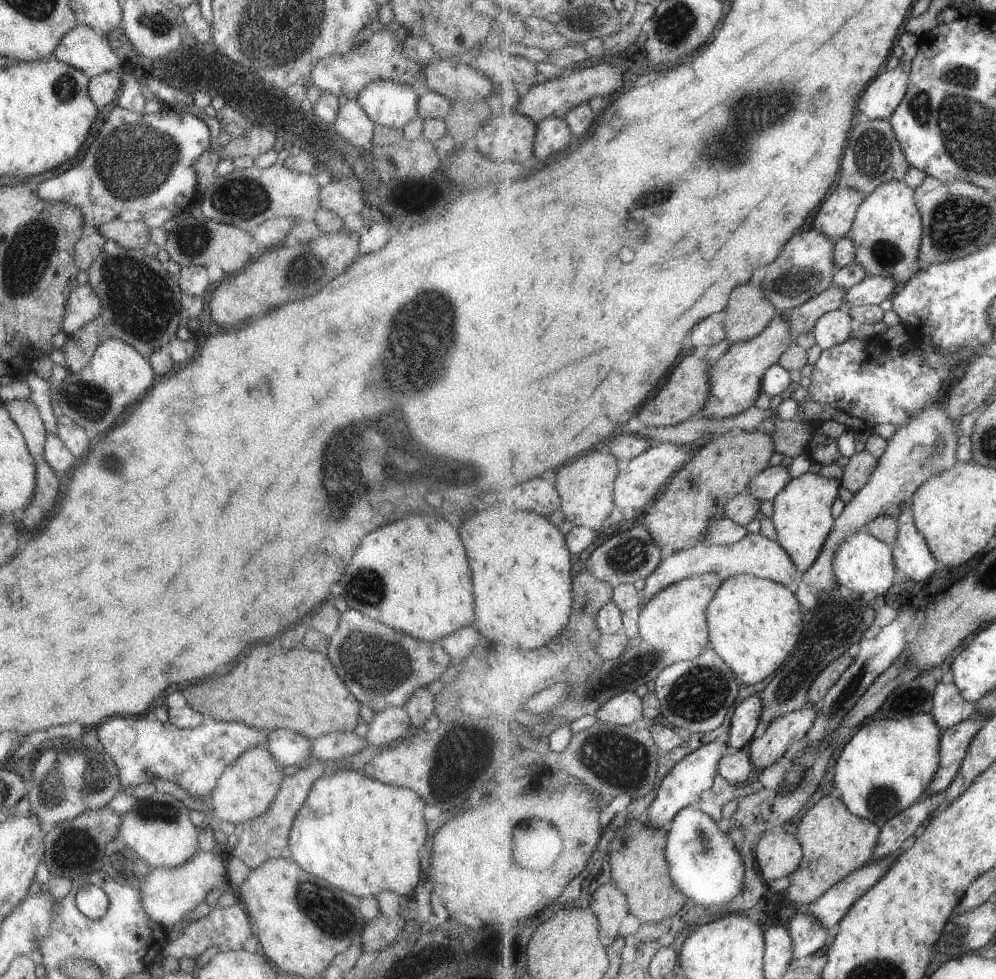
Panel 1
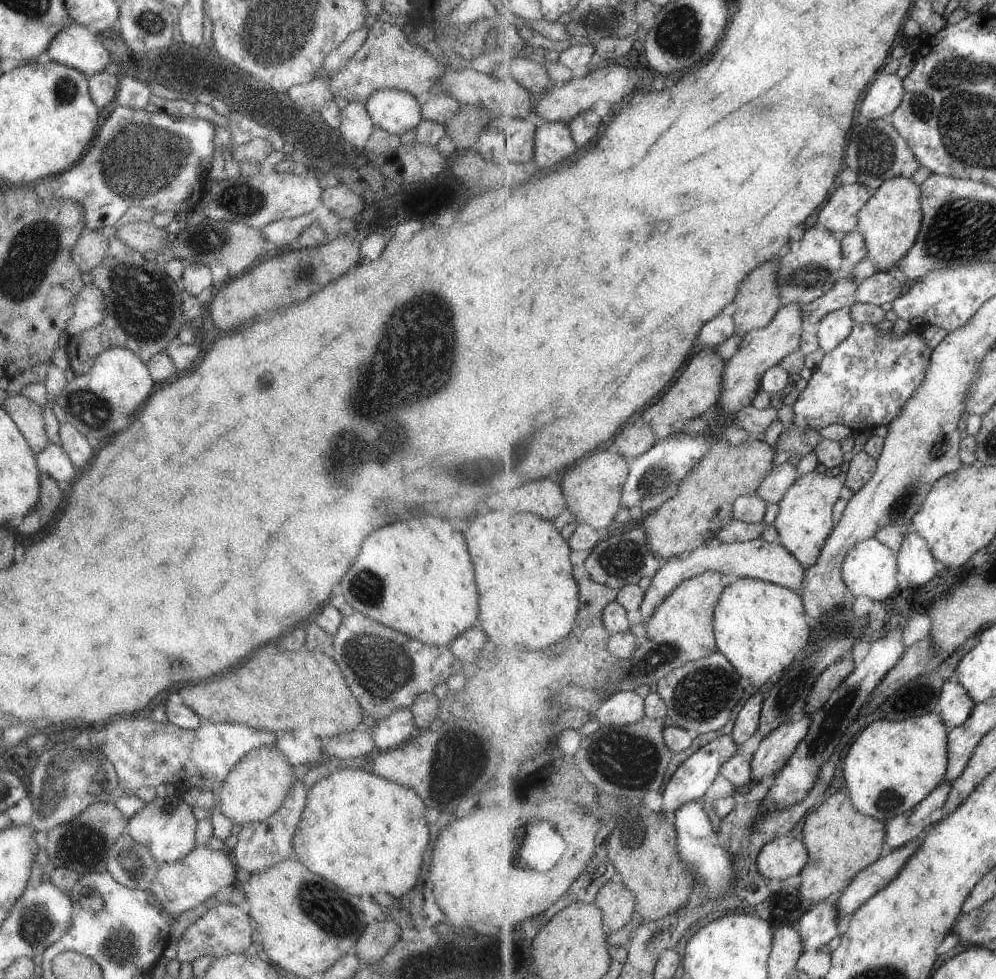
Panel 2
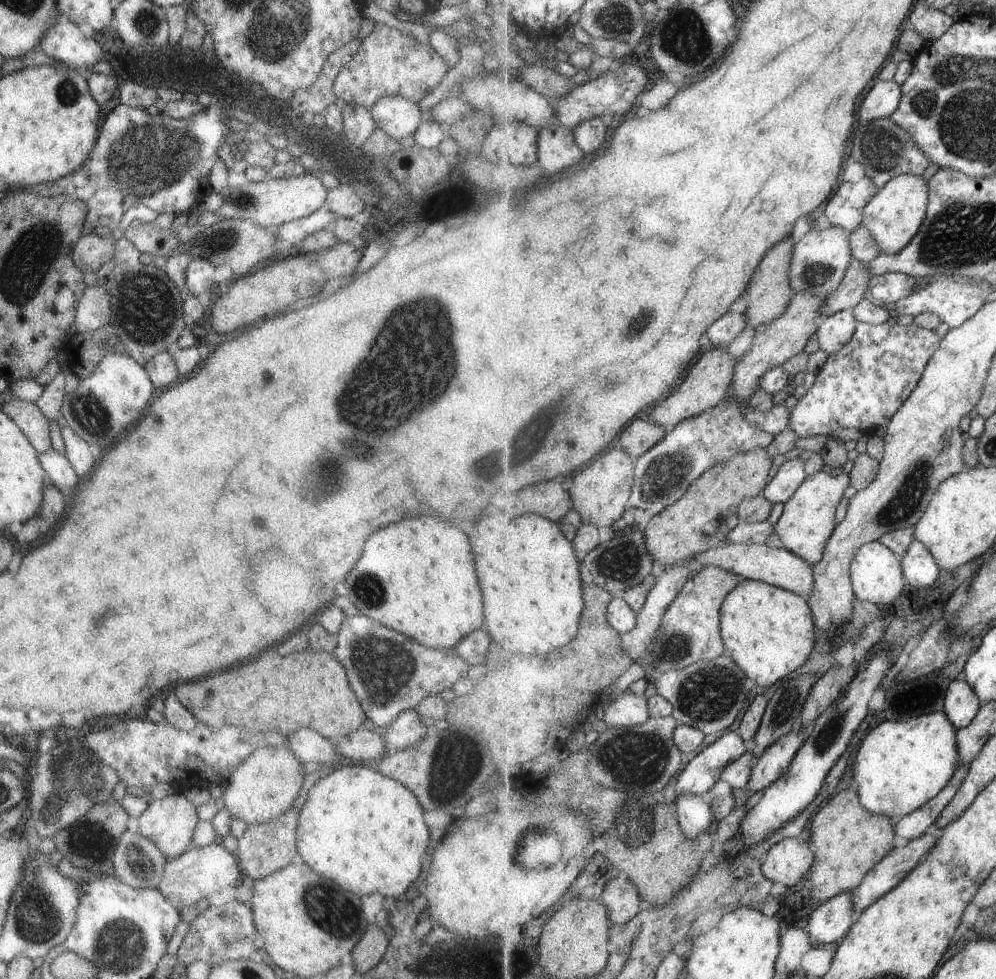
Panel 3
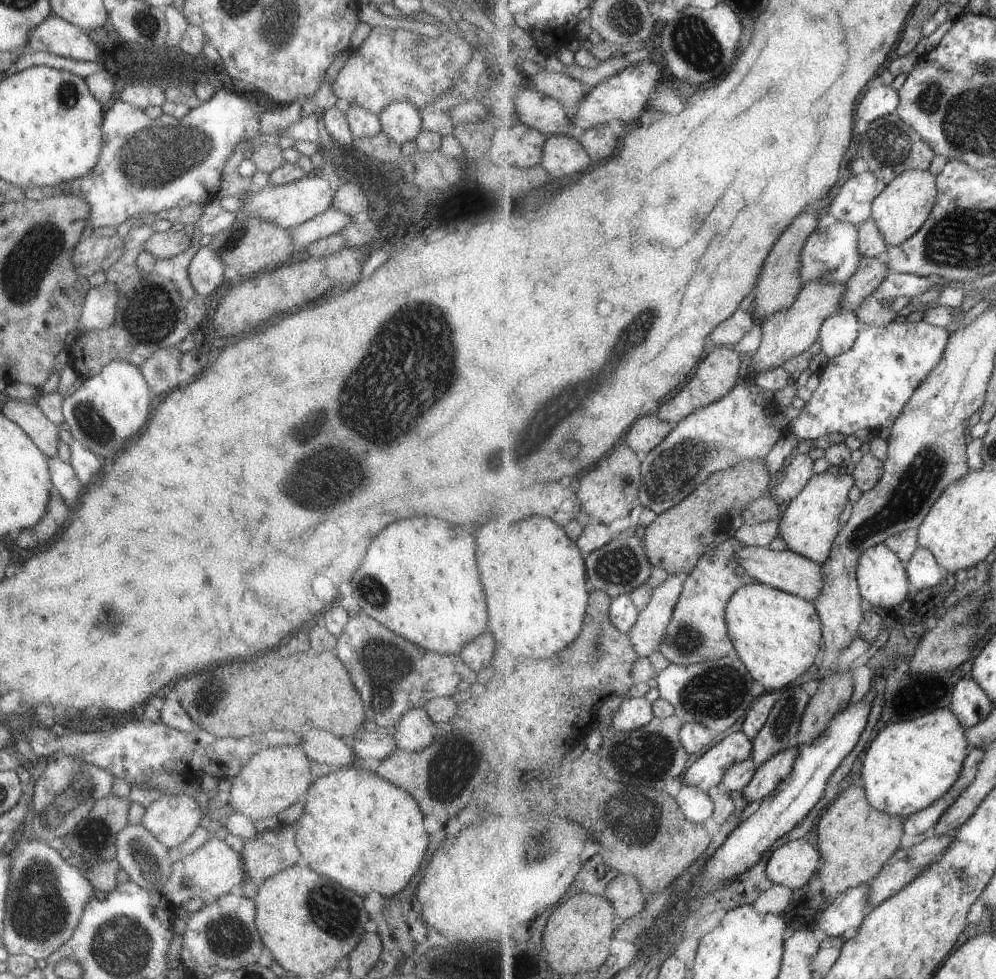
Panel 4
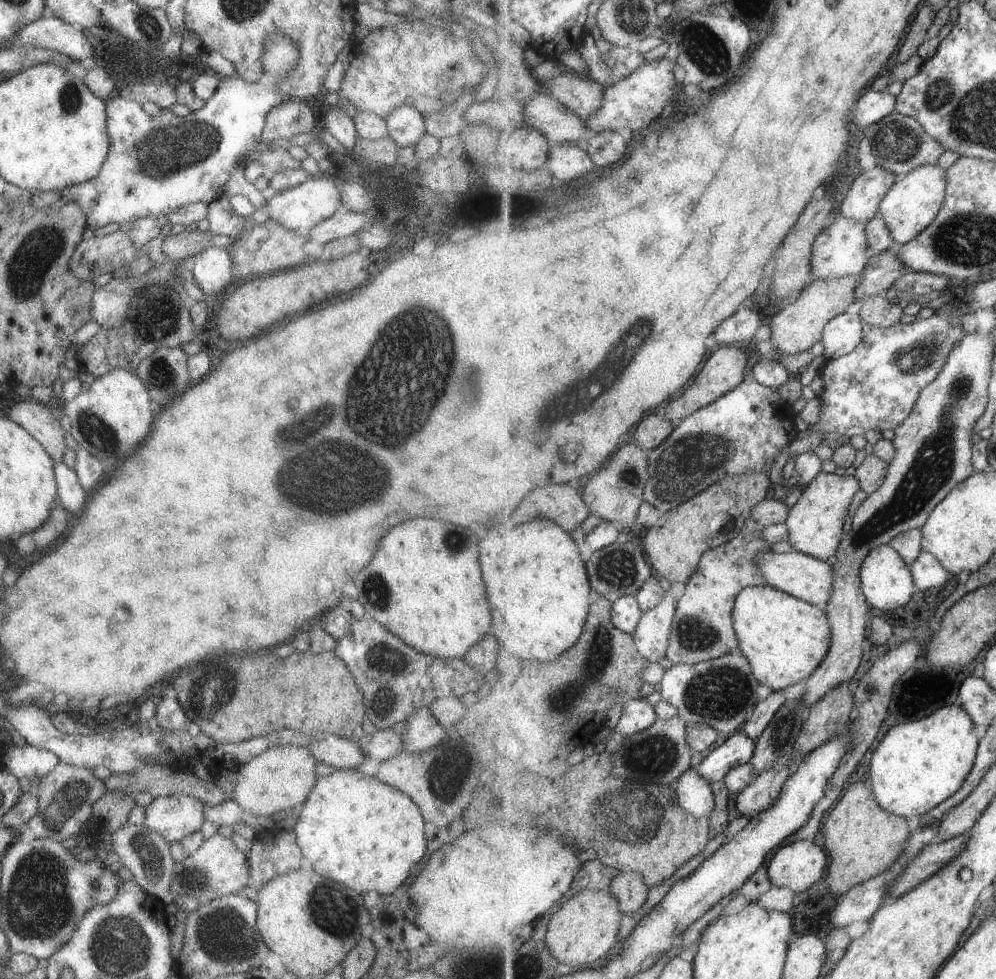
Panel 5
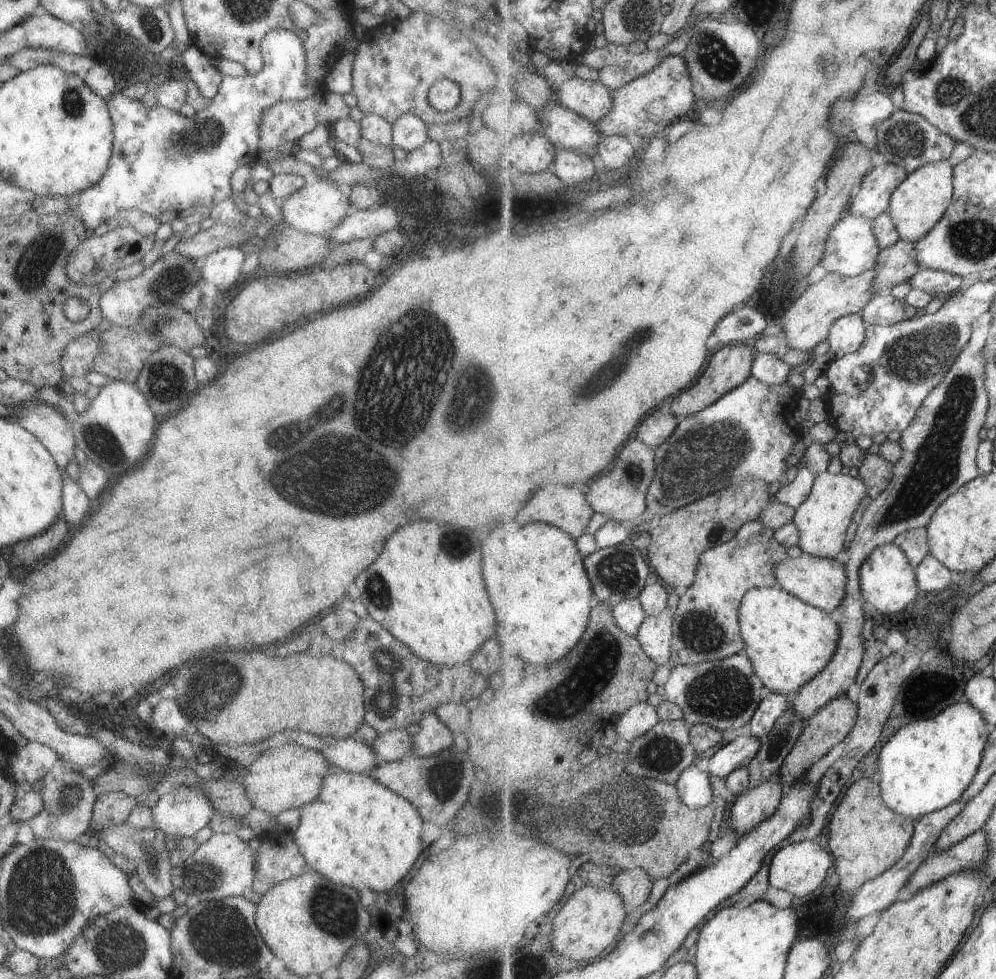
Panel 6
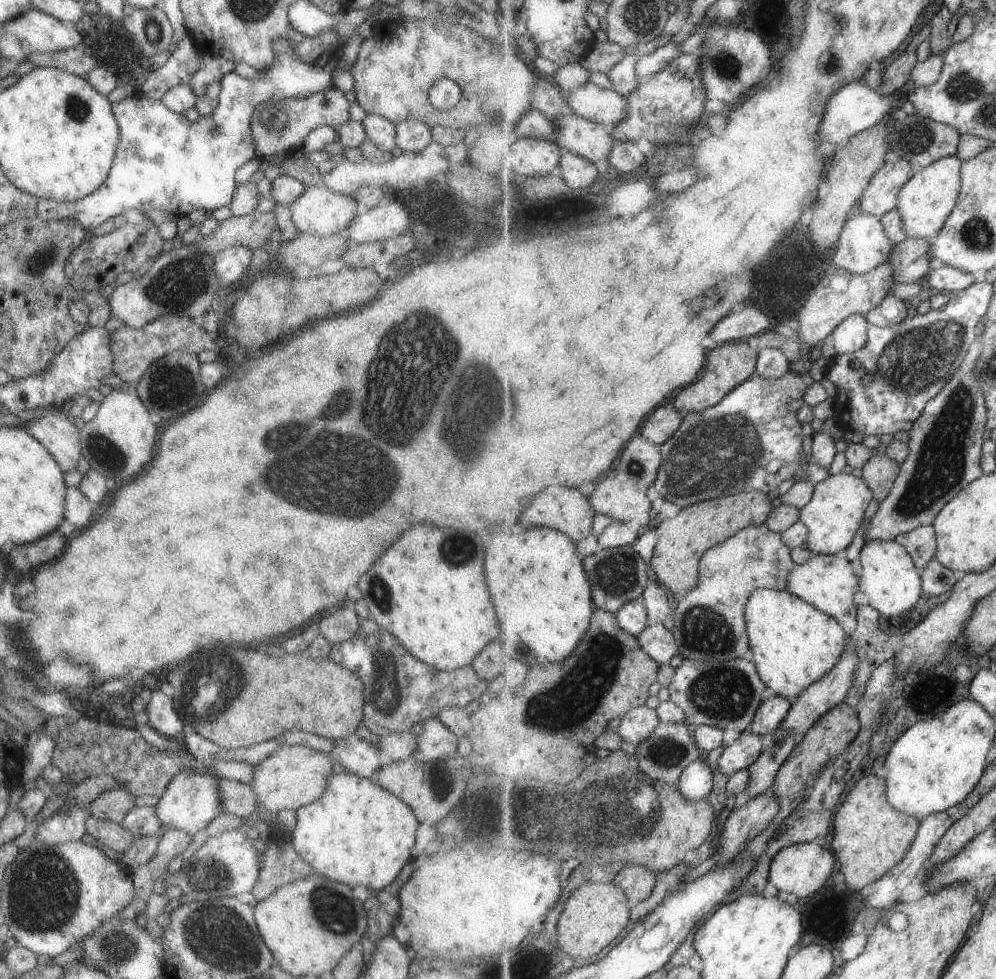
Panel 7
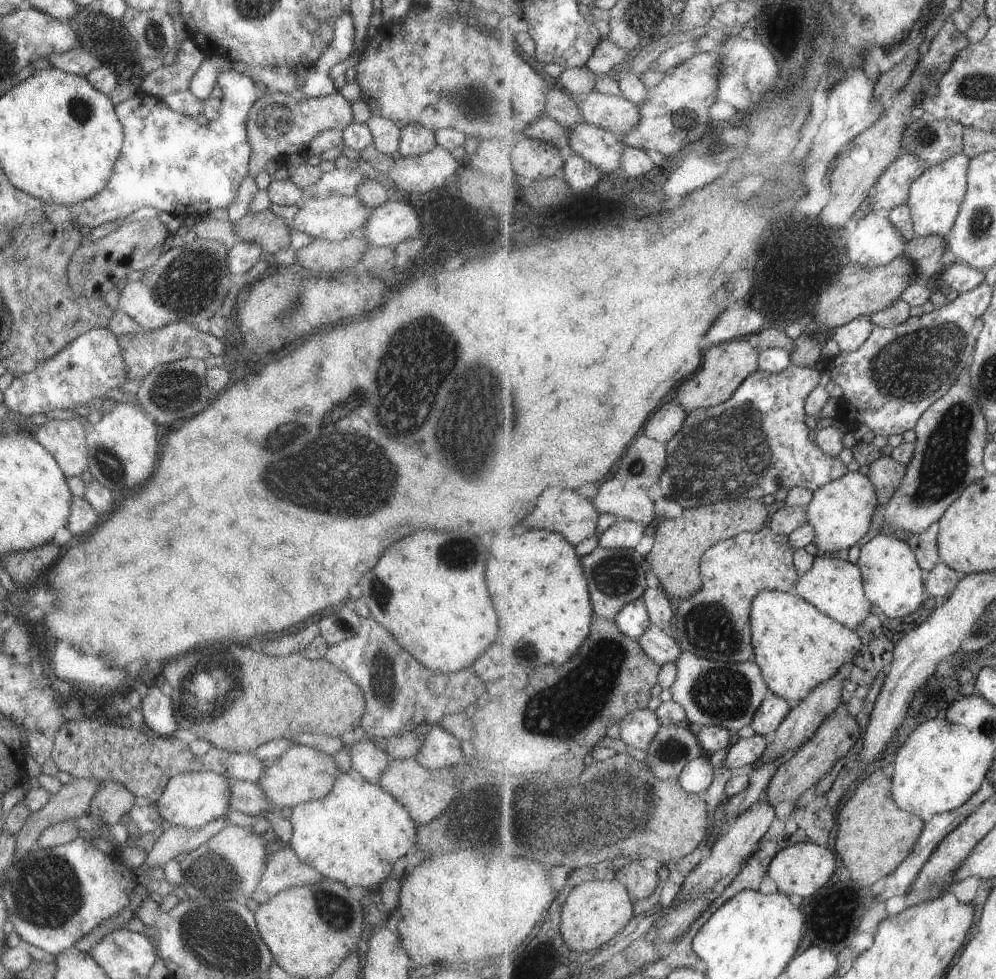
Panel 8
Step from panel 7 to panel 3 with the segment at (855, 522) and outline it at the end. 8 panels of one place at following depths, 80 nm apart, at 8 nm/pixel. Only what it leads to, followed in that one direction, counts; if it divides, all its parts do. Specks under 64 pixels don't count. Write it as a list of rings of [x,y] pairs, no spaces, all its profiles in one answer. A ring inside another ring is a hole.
[[[819,471],[809,475],[791,500],[784,504],[783,513],[776,522],[776,533],[781,537],[783,547],[798,554],[812,565],[821,562],[825,556],[827,543],[838,528],[835,512],[841,500],[845,498],[845,490],[849,485],[851,486],[851,479],[850,473],[847,472],[830,476]]]

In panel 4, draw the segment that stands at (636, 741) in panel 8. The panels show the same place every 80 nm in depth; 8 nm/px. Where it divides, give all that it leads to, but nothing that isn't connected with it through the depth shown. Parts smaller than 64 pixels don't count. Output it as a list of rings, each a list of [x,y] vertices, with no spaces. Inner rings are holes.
[[[642,697],[625,698],[614,714],[612,728],[616,733],[631,732],[642,729],[655,720],[653,703]]]

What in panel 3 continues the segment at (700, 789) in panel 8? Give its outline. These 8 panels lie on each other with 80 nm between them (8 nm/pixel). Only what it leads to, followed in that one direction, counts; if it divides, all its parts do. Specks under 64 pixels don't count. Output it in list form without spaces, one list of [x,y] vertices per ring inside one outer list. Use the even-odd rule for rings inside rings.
[[[681,795],[675,800],[682,829],[689,838],[707,832],[713,824],[713,812],[707,796]]]

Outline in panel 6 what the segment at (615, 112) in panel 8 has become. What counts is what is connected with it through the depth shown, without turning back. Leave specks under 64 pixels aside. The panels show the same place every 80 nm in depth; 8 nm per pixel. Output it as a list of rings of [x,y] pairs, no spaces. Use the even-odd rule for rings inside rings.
[[[579,77],[575,82],[555,87],[554,98],[567,109],[598,123],[615,104],[614,90],[599,81],[586,81]]]

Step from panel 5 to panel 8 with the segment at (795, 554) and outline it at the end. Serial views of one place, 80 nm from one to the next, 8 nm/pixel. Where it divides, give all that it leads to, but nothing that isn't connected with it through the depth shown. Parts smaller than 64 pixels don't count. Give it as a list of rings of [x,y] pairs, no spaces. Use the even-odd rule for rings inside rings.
[[[815,557],[810,570],[799,576],[794,589],[795,594],[813,604],[831,618],[849,626],[851,631],[857,630],[859,624],[873,612],[873,602],[867,598],[862,571],[858,564],[832,557]]]

